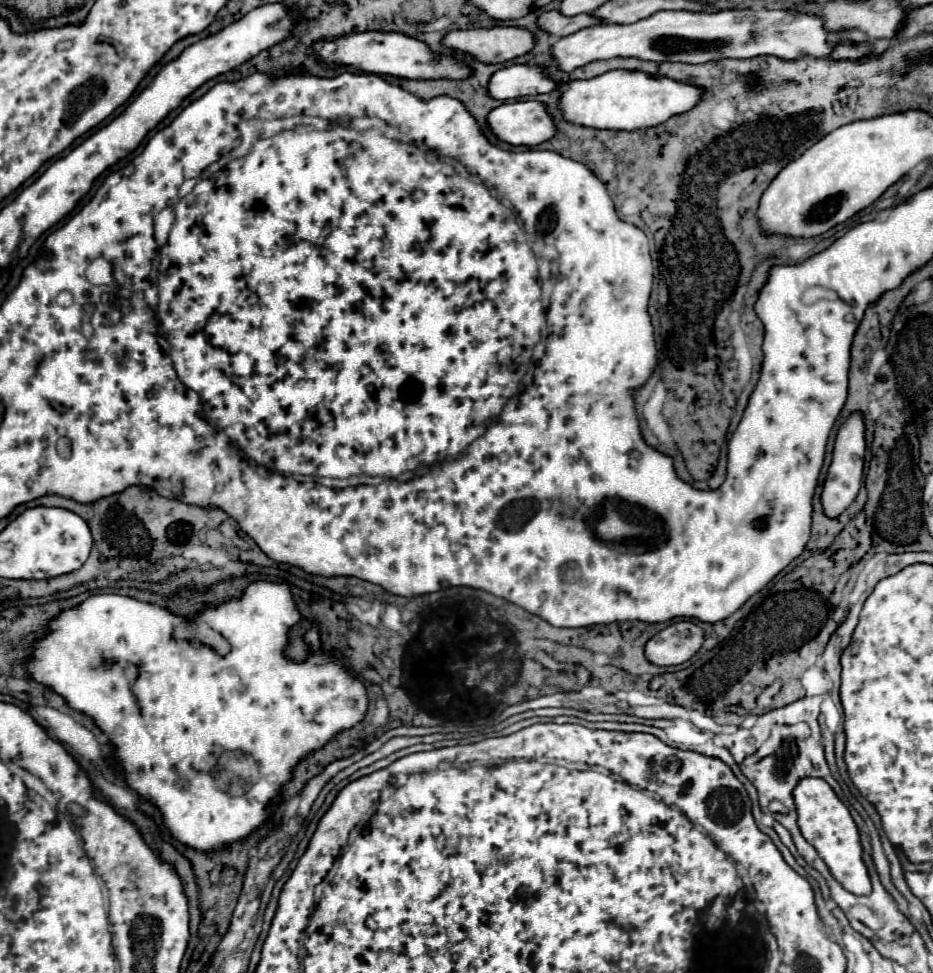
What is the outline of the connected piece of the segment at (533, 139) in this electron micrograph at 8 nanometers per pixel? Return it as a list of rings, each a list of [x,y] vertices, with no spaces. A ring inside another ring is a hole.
[[[539,101],[503,103],[487,115],[487,123],[499,141],[509,145],[539,145],[555,135],[551,117]]]

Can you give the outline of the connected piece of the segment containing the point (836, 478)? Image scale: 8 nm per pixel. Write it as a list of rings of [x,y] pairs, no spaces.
[[[853,411],[845,419],[845,423],[839,427],[837,437],[835,437],[833,461],[831,461],[827,479],[825,479],[823,495],[821,495],[823,511],[827,513],[827,517],[837,517],[857,497],[861,479],[863,479],[863,463],[865,463],[865,423],[863,423],[863,415],[859,411]]]

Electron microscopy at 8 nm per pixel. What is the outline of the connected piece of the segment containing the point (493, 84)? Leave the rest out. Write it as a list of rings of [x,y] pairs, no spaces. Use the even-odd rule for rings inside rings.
[[[511,65],[493,73],[487,91],[497,101],[521,99],[527,95],[549,93],[557,83],[547,79],[539,67]]]

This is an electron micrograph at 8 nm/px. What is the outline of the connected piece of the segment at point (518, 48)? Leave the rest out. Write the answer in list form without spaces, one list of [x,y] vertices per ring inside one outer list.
[[[517,27],[449,31],[441,43],[453,53],[467,53],[479,63],[507,63],[533,47],[533,35]]]

